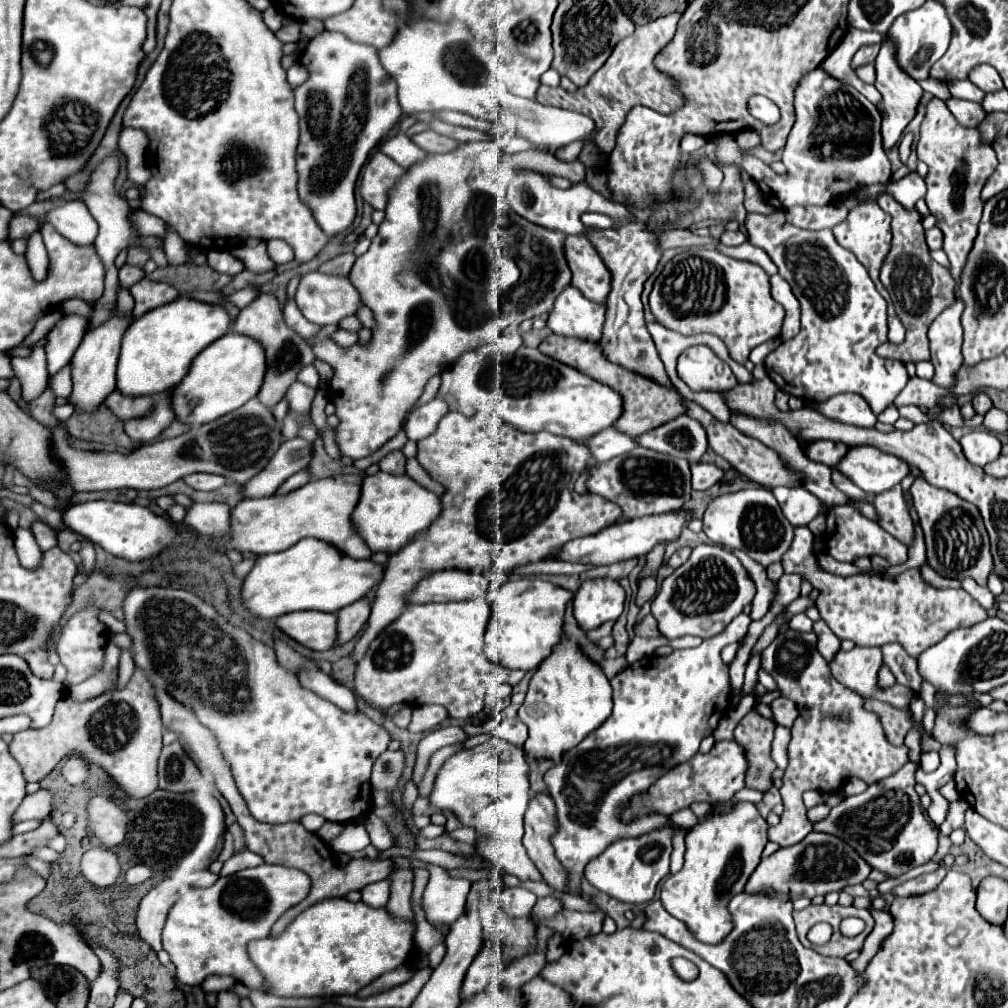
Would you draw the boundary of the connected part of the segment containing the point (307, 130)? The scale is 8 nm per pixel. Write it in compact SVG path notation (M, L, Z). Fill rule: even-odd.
M323 31L309 41L307 49L299 57L299 63L307 69L309 77L305 83L293 89L295 111L301 119L301 139L297 147L297 173L299 173L299 197L311 209L319 227L331 237L345 231L355 219L355 181L369 153L377 143L389 135L397 125L403 111L397 103L397 83L383 71L377 49L363 43L353 43L341 33Z

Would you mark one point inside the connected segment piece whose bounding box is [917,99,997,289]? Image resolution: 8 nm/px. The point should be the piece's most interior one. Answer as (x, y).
(959, 164)

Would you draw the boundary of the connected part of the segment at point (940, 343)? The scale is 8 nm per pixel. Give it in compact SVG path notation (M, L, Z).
M955 293L955 303L949 305L945 311L929 327L929 341L931 341L931 363L935 365L933 383L941 383L941 387L951 387L955 379L955 371L963 363L961 345L963 345L963 327L961 327L961 313L965 305Z

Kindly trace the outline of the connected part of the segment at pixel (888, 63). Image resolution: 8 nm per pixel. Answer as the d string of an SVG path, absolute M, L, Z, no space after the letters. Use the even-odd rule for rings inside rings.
M885 37L883 43L881 43L881 51L879 51L877 59L875 59L875 71L877 71L877 83L875 83L875 87L883 95L883 103L879 105L879 111L883 113L883 125L881 125L883 147L891 149L891 147L897 145L897 141L901 139L903 129L915 117L915 109L917 109L917 103L919 103L921 95L923 95L923 89L919 87L919 83L913 77L909 77L899 67L897 55L895 55L895 43L891 43L889 37Z

